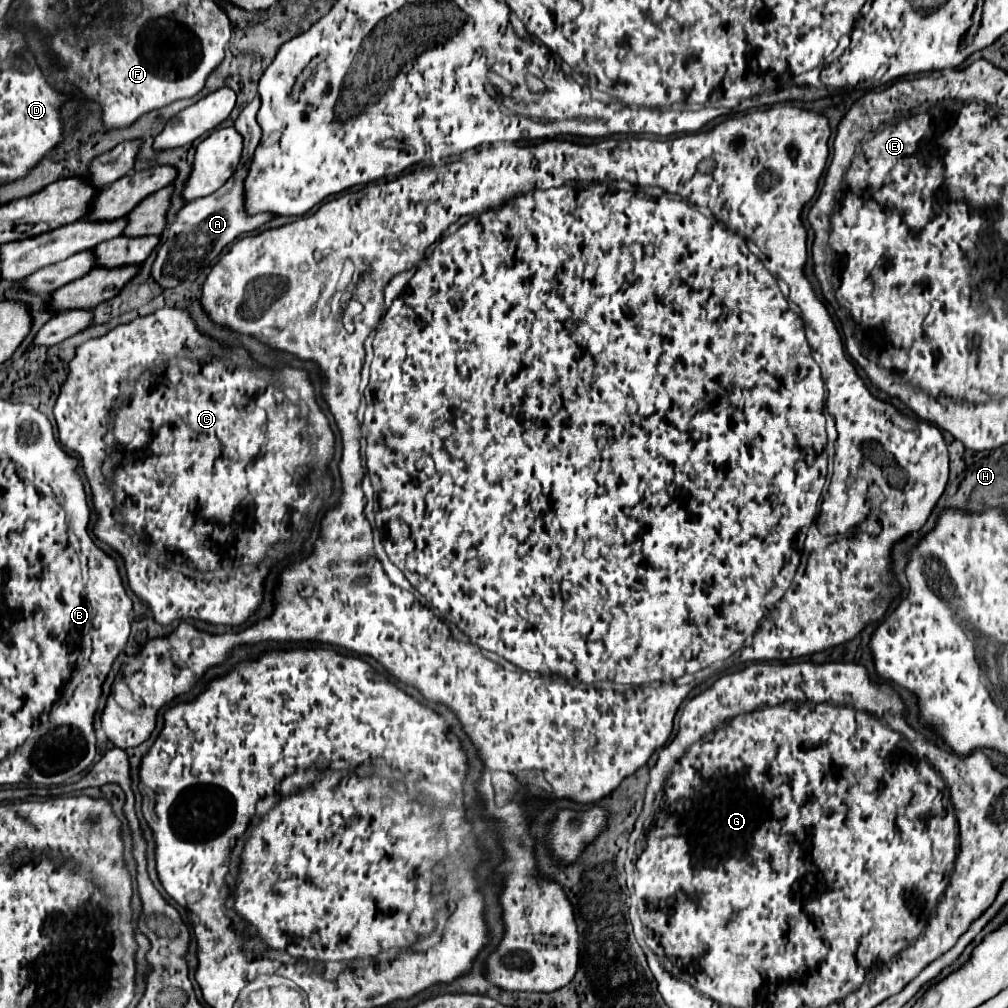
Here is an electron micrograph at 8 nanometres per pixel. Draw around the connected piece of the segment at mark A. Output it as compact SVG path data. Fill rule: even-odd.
M259 98L249 102L241 110L239 118L235 120L235 130L243 136L243 154L239 160L239 170L235 170L235 174L219 190L215 190L215 194L209 194L205 198L199 198L195 202L185 204L177 212L173 224L169 226L167 240L161 244L157 258L151 266L151 276L163 290L175 288L185 280L189 280L189 282L197 280L203 274L203 270L209 268L233 240L237 240L243 232L253 232L255 228L263 226L265 222L269 222L273 218L271 214L257 214L257 216L245 214L243 180L247 176L249 162L251 162L253 152L255 152L259 138L261 138L261 128L255 120L257 110L259 110ZM195 232L197 232L197 236L195 236Z

